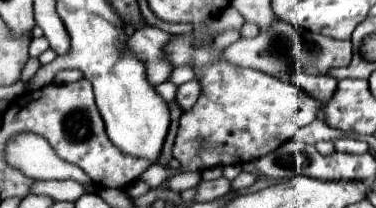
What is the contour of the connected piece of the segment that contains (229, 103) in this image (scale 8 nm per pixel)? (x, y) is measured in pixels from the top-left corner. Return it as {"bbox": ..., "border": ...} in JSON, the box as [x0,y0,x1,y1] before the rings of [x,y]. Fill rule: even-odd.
{"bbox":[169,35,319,173],"border":[[[179,35],[169,43],[171,63],[175,67],[191,63],[195,67],[197,81],[203,87],[199,101],[183,113],[179,121],[179,133],[173,145],[173,155],[181,163],[177,173],[255,161],[275,151],[317,117],[319,101],[309,97],[291,81],[281,81],[255,69],[227,65],[225,61],[219,61],[221,53],[211,51],[211,43],[201,49],[191,49],[191,41],[191,35]],[[199,141],[205,141],[209,149],[201,149]]]}

